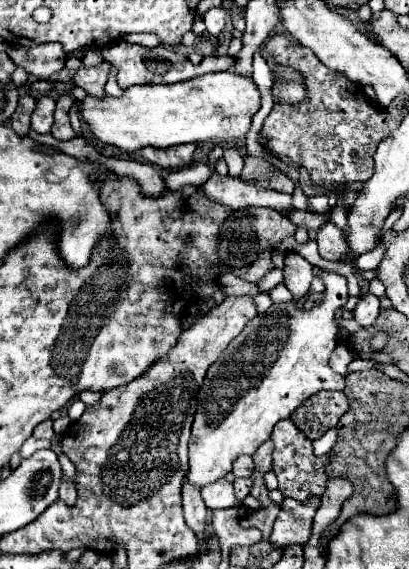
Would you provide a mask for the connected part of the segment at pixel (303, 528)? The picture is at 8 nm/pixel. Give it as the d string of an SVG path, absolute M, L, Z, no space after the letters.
M285 497L281 503L281 513L273 525L271 543L275 547L289 547L295 543L305 545L309 541L313 517L321 505L319 497L309 497L309 501L295 501Z

